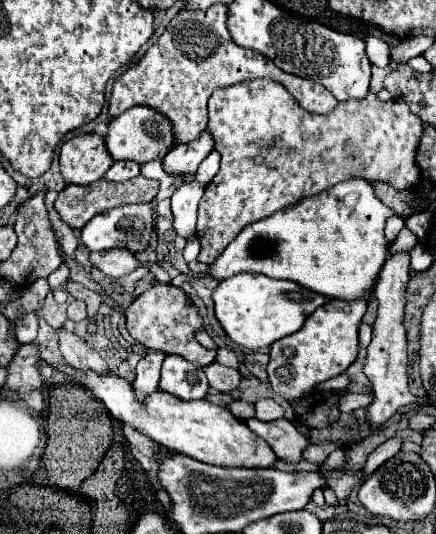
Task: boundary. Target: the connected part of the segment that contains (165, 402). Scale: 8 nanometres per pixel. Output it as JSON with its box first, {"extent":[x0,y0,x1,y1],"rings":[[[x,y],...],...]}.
{"extent":[68,367,278,469],"rings":[[[68,367],[78,377],[84,379],[90,385],[90,391],[96,395],[98,401],[106,405],[112,417],[116,417],[122,423],[130,423],[136,427],[142,435],[156,441],[158,445],[164,445],[166,449],[172,449],[176,453],[184,453],[192,459],[220,465],[220,467],[244,467],[244,469],[266,469],[274,467],[278,461],[274,449],[260,439],[256,433],[252,433],[244,421],[234,417],[228,409],[218,407],[206,399],[198,401],[180,401],[178,397],[172,397],[168,393],[152,393],[144,405],[136,401],[132,395],[130,383],[126,383],[116,373],[108,373],[106,377],[100,377],[98,373],[84,373],[78,369]]]}

